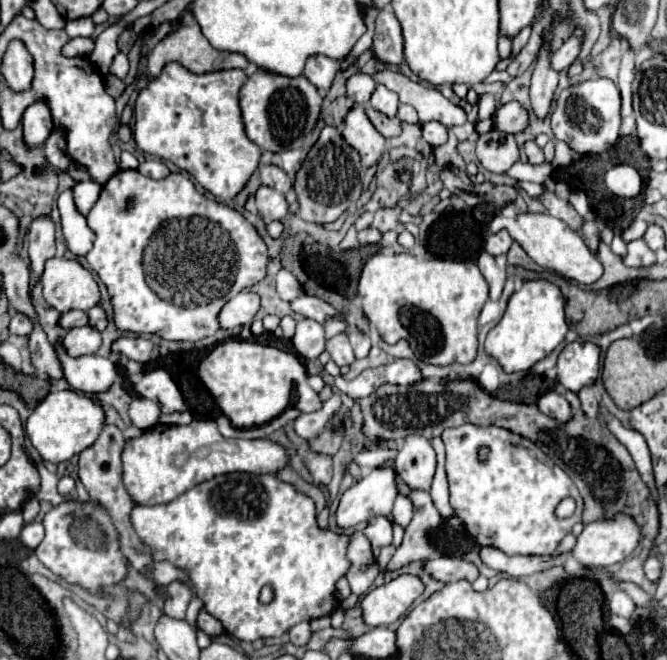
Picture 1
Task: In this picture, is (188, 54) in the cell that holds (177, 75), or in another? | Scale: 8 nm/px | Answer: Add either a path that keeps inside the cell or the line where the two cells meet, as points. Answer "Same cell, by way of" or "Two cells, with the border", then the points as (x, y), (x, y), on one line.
Two cells, with the border (149, 76), (157, 77), (162, 72), (164, 65), (167, 65), (169, 62), (181, 63), (185, 68), (199, 74), (221, 71), (222, 69), (244, 70)

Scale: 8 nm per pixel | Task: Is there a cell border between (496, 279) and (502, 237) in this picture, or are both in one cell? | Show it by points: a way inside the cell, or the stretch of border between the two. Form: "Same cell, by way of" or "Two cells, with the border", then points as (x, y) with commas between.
Two cells, with the border (484, 251), (488, 252), (490, 255), (493, 255), (494, 257), (496, 257), (496, 255), (507, 254)

